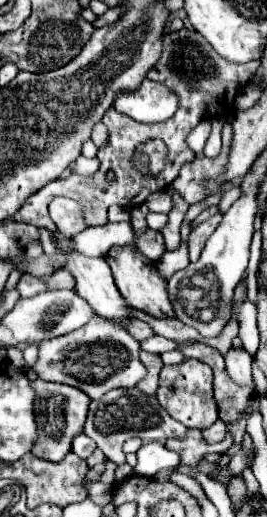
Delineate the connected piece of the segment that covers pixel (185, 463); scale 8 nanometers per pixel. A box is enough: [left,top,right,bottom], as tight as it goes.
[166,428,232,468]

